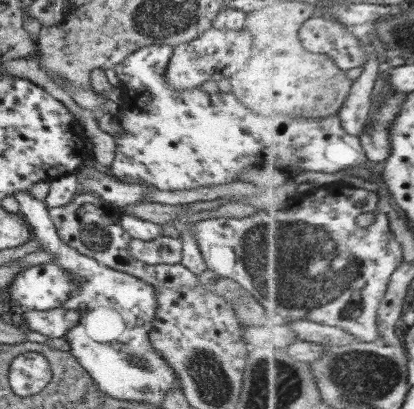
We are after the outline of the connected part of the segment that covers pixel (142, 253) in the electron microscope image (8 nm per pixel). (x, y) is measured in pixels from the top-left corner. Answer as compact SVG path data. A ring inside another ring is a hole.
M160 236L152 241L133 238L129 252L140 261L158 267L159 264L176 265L183 256L181 239Z

